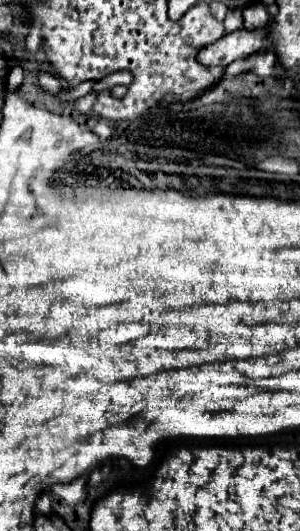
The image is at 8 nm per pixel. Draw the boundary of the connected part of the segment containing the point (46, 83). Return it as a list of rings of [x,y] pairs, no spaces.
[[[39,70],[39,74],[37,74],[37,82],[39,82],[39,86],[43,88],[43,90],[47,90],[47,92],[51,92],[51,94],[57,94],[63,86],[61,86],[61,80],[57,78],[57,76],[53,76],[53,74],[49,74],[49,72],[43,72],[43,70]]]

